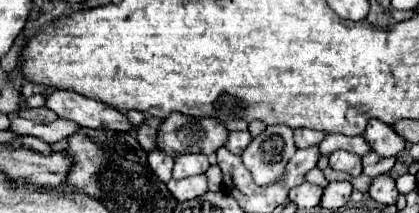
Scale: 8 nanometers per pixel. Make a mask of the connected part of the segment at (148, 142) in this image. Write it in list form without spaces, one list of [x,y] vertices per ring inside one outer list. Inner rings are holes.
[[[148,118],[148,120],[144,120],[144,124],[136,132],[136,138],[138,138],[140,146],[144,150],[148,150],[148,152],[156,150],[156,132],[158,132],[158,126],[160,126],[158,118]]]

